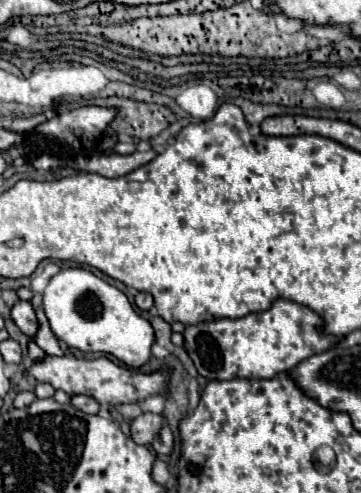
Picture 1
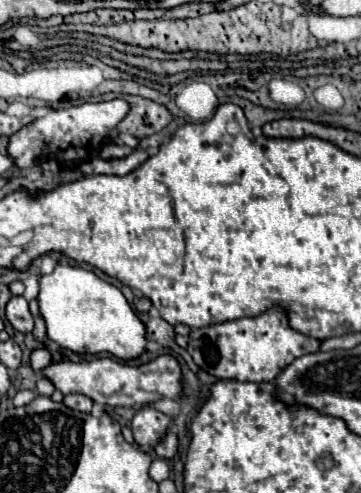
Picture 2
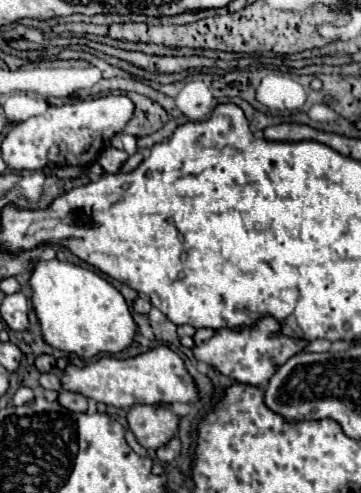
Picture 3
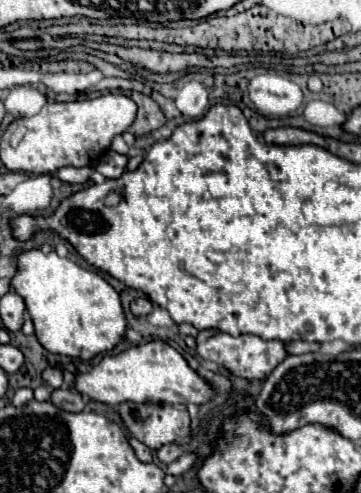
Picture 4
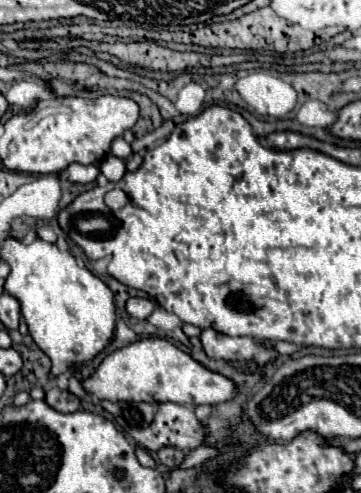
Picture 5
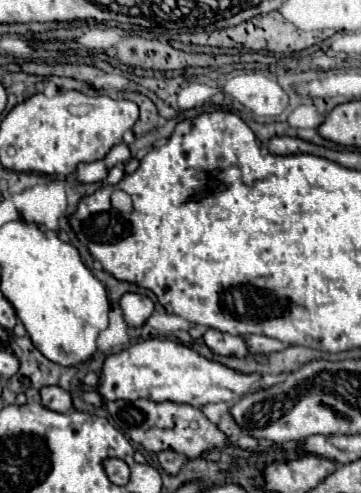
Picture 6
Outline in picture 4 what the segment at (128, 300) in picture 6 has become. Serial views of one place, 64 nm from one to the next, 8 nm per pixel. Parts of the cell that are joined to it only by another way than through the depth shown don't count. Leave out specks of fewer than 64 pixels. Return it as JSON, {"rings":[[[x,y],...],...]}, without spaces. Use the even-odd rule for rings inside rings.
{"rings":[[[136,298],[130,302],[130,312],[134,316],[148,316],[152,312],[152,302],[148,298]]]}

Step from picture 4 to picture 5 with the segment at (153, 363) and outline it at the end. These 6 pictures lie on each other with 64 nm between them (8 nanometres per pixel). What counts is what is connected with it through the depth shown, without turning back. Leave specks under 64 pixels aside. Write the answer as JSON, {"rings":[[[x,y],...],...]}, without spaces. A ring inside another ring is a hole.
{"rings":[[[164,338],[138,340],[108,354],[100,368],[84,380],[82,386],[94,398],[110,402],[176,402],[184,406],[220,404],[238,394],[238,388],[230,378],[208,370]]]}

